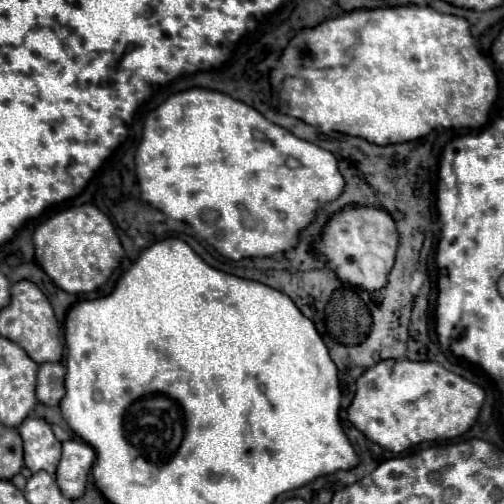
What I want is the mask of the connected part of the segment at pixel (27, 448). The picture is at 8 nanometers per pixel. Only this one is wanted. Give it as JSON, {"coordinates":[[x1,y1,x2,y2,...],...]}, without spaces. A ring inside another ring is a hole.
{"coordinates":[[31,416,17,430,23,438,25,466,33,474,37,474,39,470,55,474,61,458,61,442,53,436,51,426,45,420]]}

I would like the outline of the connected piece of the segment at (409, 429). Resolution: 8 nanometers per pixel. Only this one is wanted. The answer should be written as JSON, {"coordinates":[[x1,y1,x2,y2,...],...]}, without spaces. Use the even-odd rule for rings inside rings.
{"coordinates":[[389,360,371,366,357,380,357,394,349,406,349,422,369,440,395,454,421,442,451,440,467,432,483,406,481,386,445,370,437,362]]}

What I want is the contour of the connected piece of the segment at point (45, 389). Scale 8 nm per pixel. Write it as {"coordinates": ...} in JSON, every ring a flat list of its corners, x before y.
{"coordinates":[[41,364,37,374,37,398,47,406,57,406,65,396,65,366]]}

